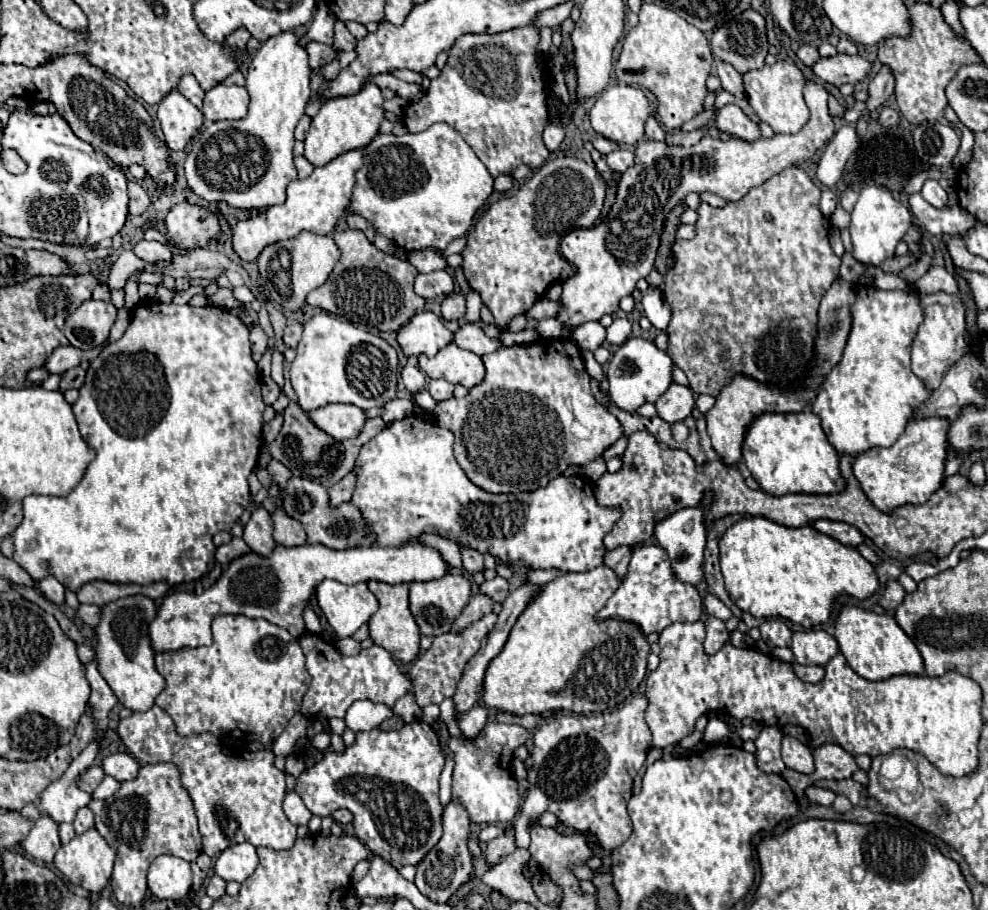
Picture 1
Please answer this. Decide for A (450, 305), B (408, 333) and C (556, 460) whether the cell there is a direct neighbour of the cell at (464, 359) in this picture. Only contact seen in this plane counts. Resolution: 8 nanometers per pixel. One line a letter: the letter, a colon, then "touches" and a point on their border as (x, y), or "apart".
A: apart
B: touches (435, 354)
C: touches (484, 375)

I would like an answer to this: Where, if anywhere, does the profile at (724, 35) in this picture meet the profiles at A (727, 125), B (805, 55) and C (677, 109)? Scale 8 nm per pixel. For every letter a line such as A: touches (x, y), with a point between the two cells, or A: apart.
A: apart
B: apart
C: touches (711, 49)

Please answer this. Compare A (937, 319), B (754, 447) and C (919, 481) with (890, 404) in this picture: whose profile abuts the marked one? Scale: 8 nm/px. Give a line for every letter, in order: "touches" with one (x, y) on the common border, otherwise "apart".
A: touches (912, 343)
B: touches (824, 431)
C: touches (891, 444)

